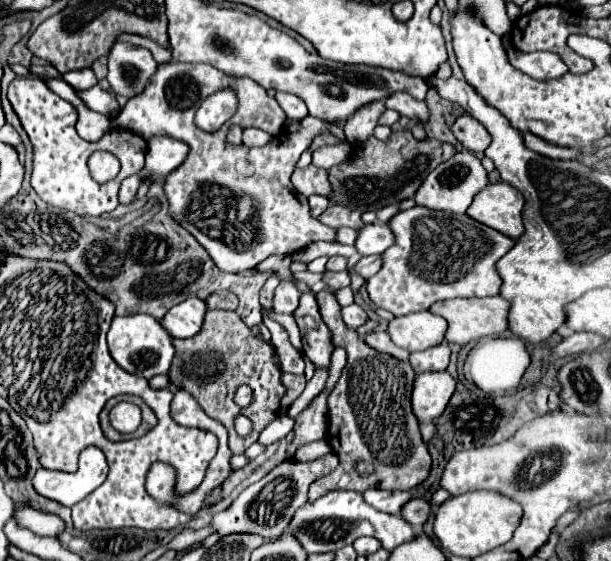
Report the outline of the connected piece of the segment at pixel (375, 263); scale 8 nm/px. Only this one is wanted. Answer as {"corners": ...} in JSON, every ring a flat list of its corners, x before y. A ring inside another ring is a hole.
{"corners":[[366,256,366,258,362,258,360,262,358,262,358,266,356,266,356,270,368,280,370,276,374,276,378,270,382,268,382,256]]}

